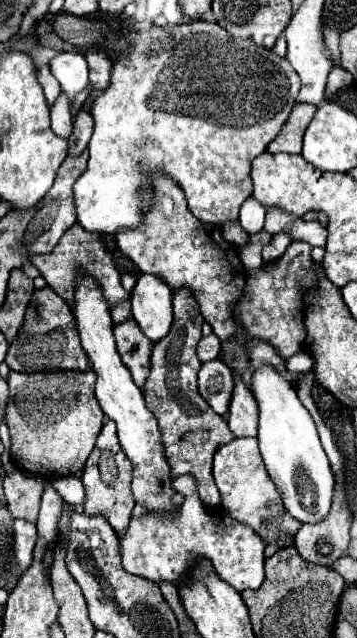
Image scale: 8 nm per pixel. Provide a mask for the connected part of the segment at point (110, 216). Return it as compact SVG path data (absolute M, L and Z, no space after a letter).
M190 21L184 25L170 25L170 27L154 27L152 31L140 31L130 53L126 57L120 57L112 65L112 83L104 93L90 91L94 95L94 105L92 105L92 117L94 117L94 133L88 143L90 159L86 171L80 175L80 179L74 185L74 199L76 199L76 213L78 213L78 223L92 233L116 233L118 229L132 229L136 227L144 213L150 211L150 205L154 205L154 187L152 187L152 173L164 173L172 181L178 183L178 187L184 191L188 209L196 219L202 223L210 225L220 225L224 221L236 221L238 219L238 209L252 195L252 179L250 179L250 163L252 159L264 153L268 143L278 135L282 125L286 123L296 97L300 91L300 81L298 75L294 73L294 67L286 57L276 55L272 49L262 49L260 45L254 45L254 41L242 41L238 37L230 37L226 29L218 27L216 23L206 23L206 21Z

